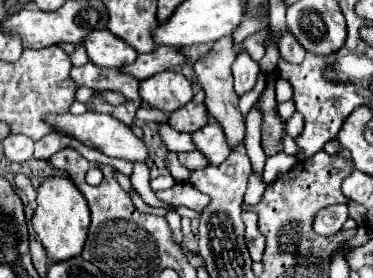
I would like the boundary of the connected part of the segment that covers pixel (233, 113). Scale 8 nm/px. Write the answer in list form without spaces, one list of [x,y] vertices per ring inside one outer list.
[[[225,36],[221,40],[217,40],[211,50],[207,54],[203,54],[197,62],[195,62],[195,74],[205,90],[205,106],[211,112],[211,116],[221,124],[229,146],[233,146],[235,142],[245,138],[245,120],[239,112],[239,96],[233,90],[233,74],[231,74],[231,64],[235,62],[239,54],[239,46],[233,42],[231,36]]]

